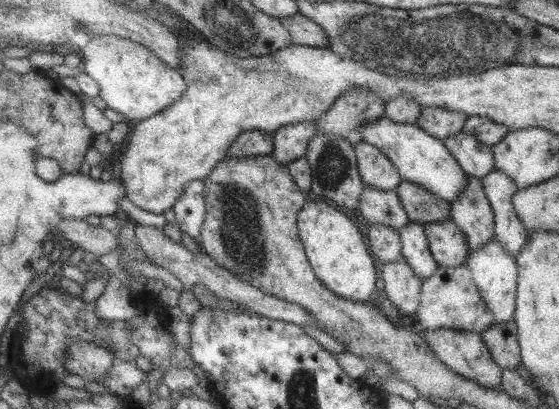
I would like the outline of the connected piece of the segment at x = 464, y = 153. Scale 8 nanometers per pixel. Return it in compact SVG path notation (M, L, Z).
M460 131L444 139L444 146L467 176L484 178L495 169L492 146Z

